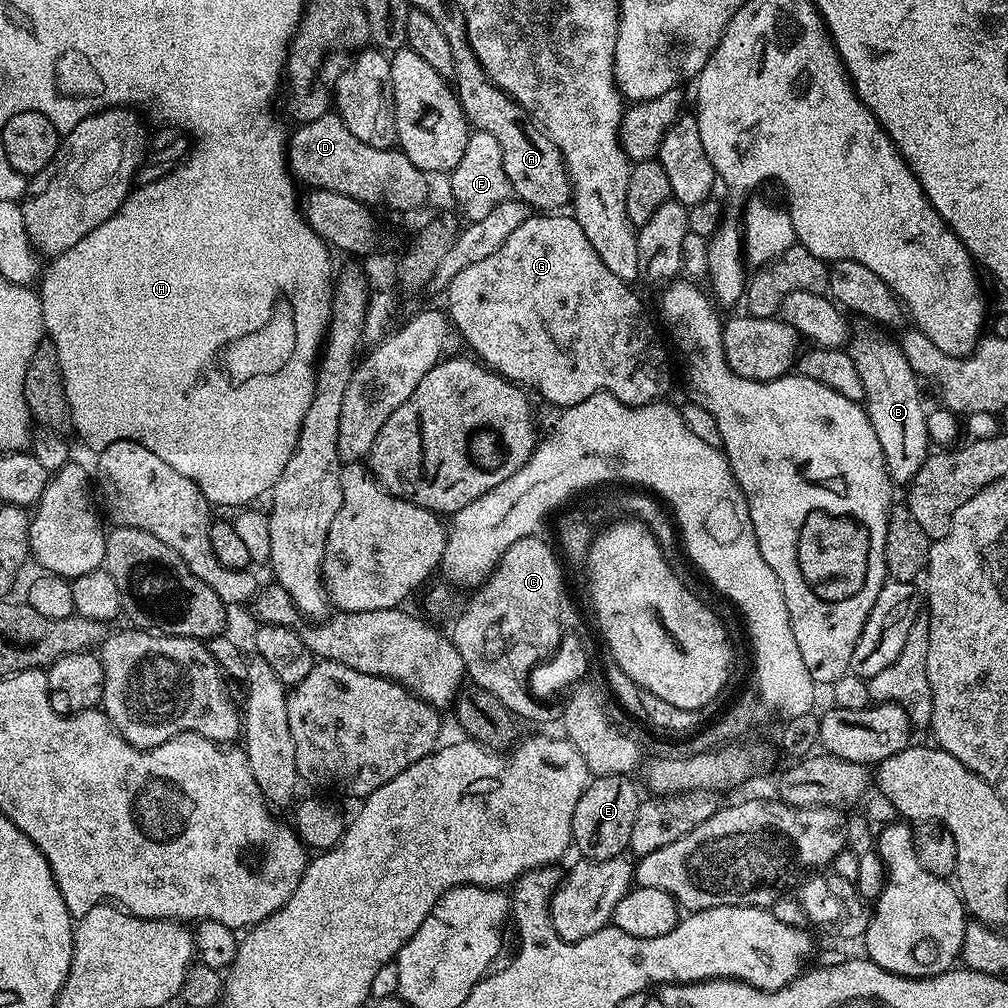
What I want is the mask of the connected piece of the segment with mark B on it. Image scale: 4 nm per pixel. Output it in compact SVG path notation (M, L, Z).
M876 332L853 335L846 351L858 370L858 378L862 378L862 404L870 418L870 426L874 426L874 434L878 434L878 446L882 446L888 477L893 485L907 486L930 454L928 412L920 397L921 381L899 343L888 337L891 335Z

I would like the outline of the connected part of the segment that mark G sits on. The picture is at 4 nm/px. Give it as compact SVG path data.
M529 214L494 254L458 270L446 289L452 299L446 312L455 331L460 331L461 338L492 371L536 391L542 399L557 404L557 409L586 402L596 392L608 392L633 408L657 403L667 397L672 384L669 349L656 337L657 325L648 321L643 302L632 293L633 285L618 278L598 258L575 216L560 215L564 214Z

